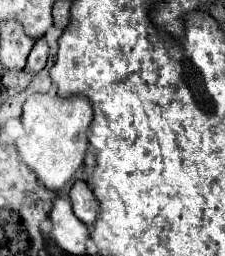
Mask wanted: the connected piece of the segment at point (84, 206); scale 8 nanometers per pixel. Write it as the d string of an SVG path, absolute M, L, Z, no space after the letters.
M75 181L75 185L69 191L69 197L71 197L71 203L73 203L75 215L85 225L93 225L95 217L99 213L99 203L97 203L93 191L89 189L89 185L85 181Z

